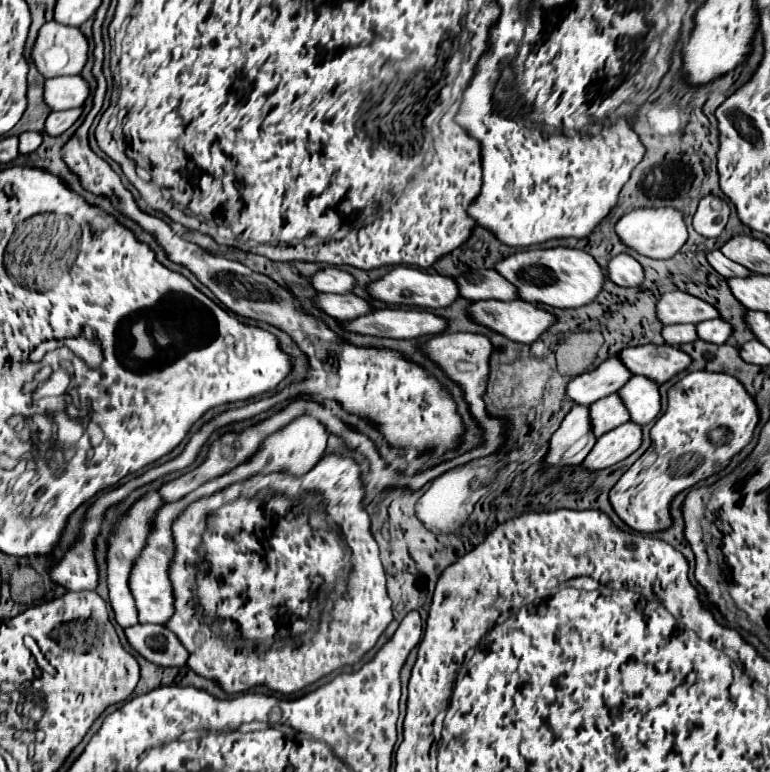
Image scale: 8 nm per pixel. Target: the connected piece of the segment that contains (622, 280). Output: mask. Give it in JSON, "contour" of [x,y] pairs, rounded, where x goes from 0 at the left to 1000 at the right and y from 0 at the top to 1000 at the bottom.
{"contour":[[[805,328],[790,341],[790,359],[808,372],[829,372],[836,361],[834,343],[816,328]]]}

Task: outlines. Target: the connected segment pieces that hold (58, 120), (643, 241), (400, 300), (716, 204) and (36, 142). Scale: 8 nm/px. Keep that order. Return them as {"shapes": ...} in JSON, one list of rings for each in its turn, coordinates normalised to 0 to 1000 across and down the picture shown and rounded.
{"shapes":[[[[106,139],[101,141],[86,141],[86,144],[68,144],[60,154],[60,165],[57,170],[62,175],[81,175],[86,167],[91,167],[99,154],[106,149]]],[[[823,271],[800,289],[800,302],[810,317],[847,335],[870,335],[894,310],[888,278],[881,271]]],[[[517,343],[506,354],[501,354],[496,361],[486,364],[478,369],[478,377],[486,387],[501,390],[501,392],[514,392],[514,395],[535,395],[535,398],[548,398],[548,400],[571,400],[582,398],[597,385],[595,367],[590,359],[571,356],[571,354],[556,354],[543,346],[530,346],[530,343]]],[[[917,253],[909,258],[899,291],[912,307],[932,307],[943,294],[945,278],[948,278],[948,266],[940,258],[930,253]]],[[[29,172],[26,175],[26,198],[42,198],[52,190],[55,172]]]]}

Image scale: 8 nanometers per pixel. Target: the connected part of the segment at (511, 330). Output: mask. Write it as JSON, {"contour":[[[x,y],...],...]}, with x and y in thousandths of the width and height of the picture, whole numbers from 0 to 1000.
{"contour":[[[678,387],[618,390],[610,395],[608,403],[616,411],[616,416],[673,444],[696,442],[712,424],[717,424],[725,416],[714,403]]]}

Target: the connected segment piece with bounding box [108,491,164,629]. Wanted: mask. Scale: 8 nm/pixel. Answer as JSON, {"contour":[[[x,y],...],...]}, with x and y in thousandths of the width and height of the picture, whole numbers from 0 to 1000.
{"contour":[[[205,636],[190,639],[174,657],[166,662],[166,667],[158,672],[153,688],[143,696],[140,709],[140,763],[143,763],[143,781],[151,794],[151,804],[156,812],[169,812],[179,807],[179,789],[174,784],[174,773],[169,768],[169,737],[174,734],[174,727],[179,724],[179,716],[184,716],[184,706],[190,706],[190,696],[195,688],[195,670],[200,670],[200,659],[205,654],[213,654]]]}

